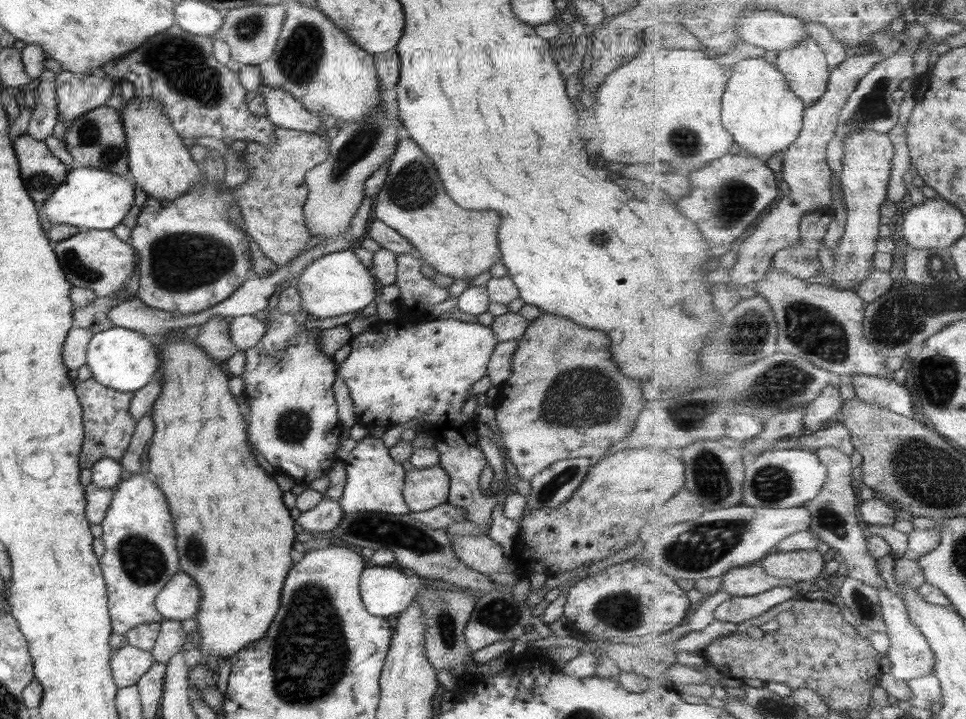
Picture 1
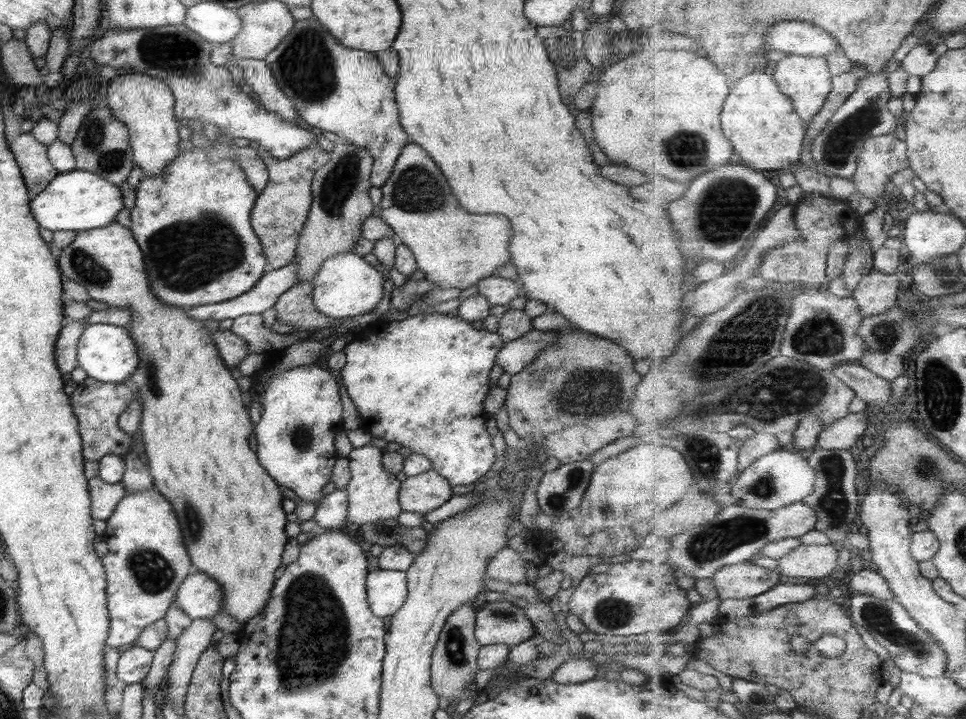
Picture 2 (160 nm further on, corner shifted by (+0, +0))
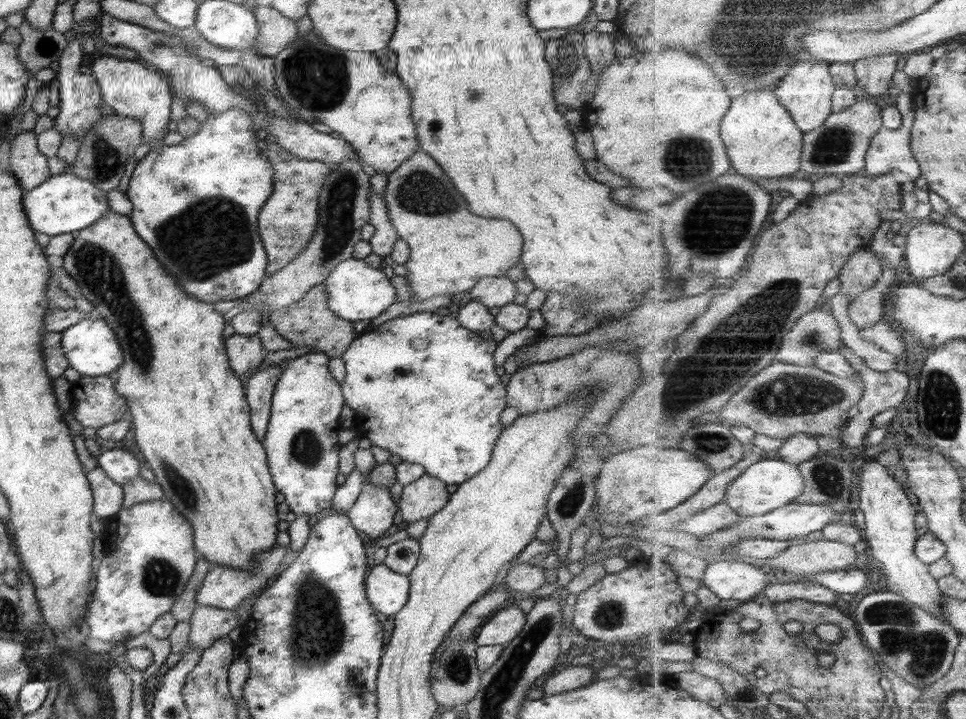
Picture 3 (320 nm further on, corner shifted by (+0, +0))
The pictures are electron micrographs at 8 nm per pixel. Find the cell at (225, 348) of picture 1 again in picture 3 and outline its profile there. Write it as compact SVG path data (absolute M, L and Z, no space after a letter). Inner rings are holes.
M233 333L224 339L230 369L238 376L247 370L257 369L267 350L261 345L257 334L243 336Z

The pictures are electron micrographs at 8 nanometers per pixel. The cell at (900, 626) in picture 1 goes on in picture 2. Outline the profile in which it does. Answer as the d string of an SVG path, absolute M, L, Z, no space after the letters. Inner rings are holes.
M860 569L851 572L849 588L852 594L860 593L883 600L897 600L895 593L889 587L889 582L878 570Z

